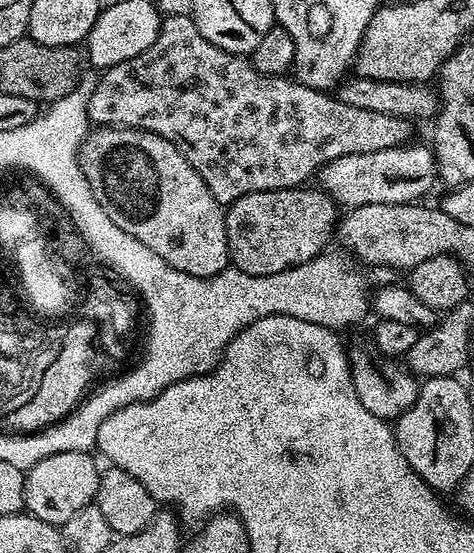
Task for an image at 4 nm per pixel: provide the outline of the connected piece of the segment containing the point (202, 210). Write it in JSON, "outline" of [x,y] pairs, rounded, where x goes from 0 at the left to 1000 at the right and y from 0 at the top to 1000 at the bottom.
{"outline":[[[211,228],[175,251],[167,300],[230,398],[297,434],[348,477],[418,503],[445,503],[481,486],[473,374],[357,253],[300,231]]]}

